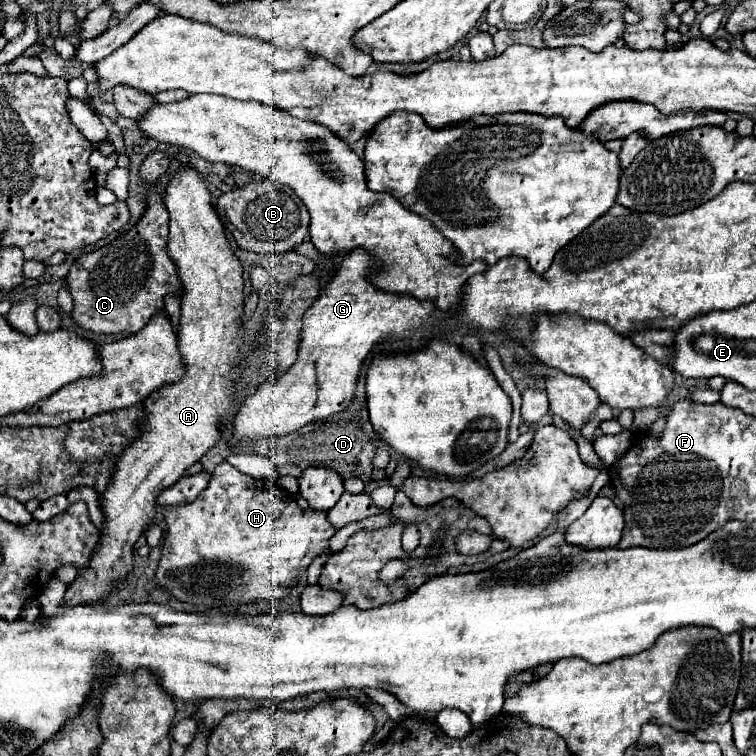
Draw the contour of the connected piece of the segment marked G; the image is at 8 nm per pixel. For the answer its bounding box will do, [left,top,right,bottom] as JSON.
[231,248,437,448]

